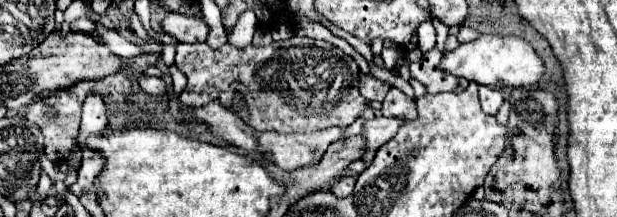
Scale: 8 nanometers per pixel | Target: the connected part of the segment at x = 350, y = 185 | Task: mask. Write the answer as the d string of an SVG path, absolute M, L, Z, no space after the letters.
M346 175L346 177L342 177L342 179L338 179L338 181L332 183L332 193L336 197L344 199L344 197L348 197L354 191L354 185L356 185L356 179L350 177L350 175Z

